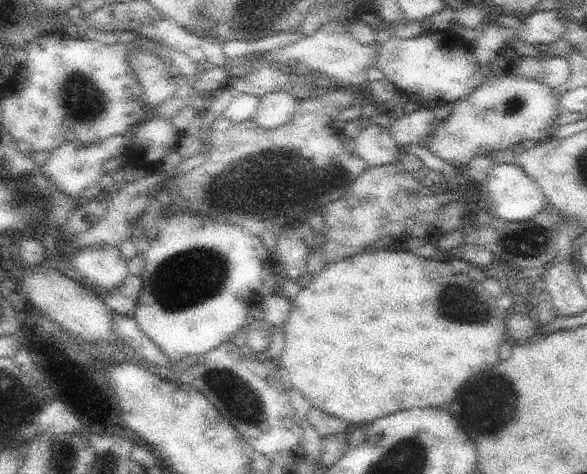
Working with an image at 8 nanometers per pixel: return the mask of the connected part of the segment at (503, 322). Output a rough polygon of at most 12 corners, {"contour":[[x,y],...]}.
{"contour":[[370,249],[294,296],[280,358],[349,424],[446,408],[509,312]]}

